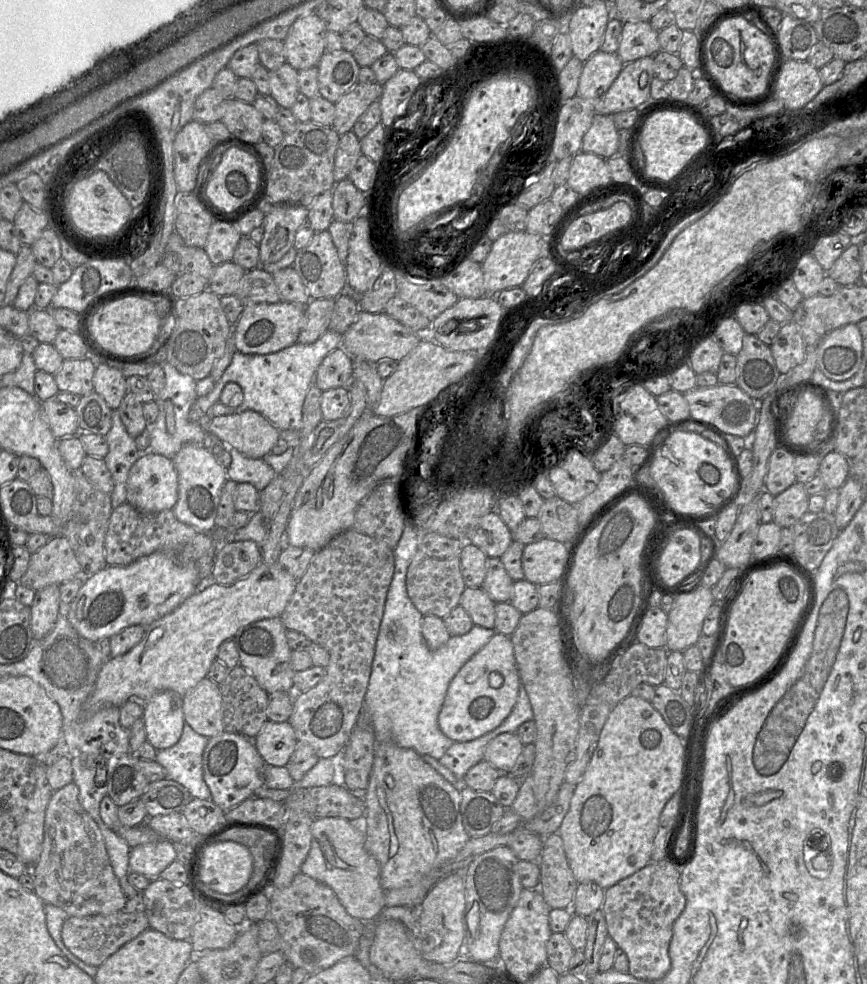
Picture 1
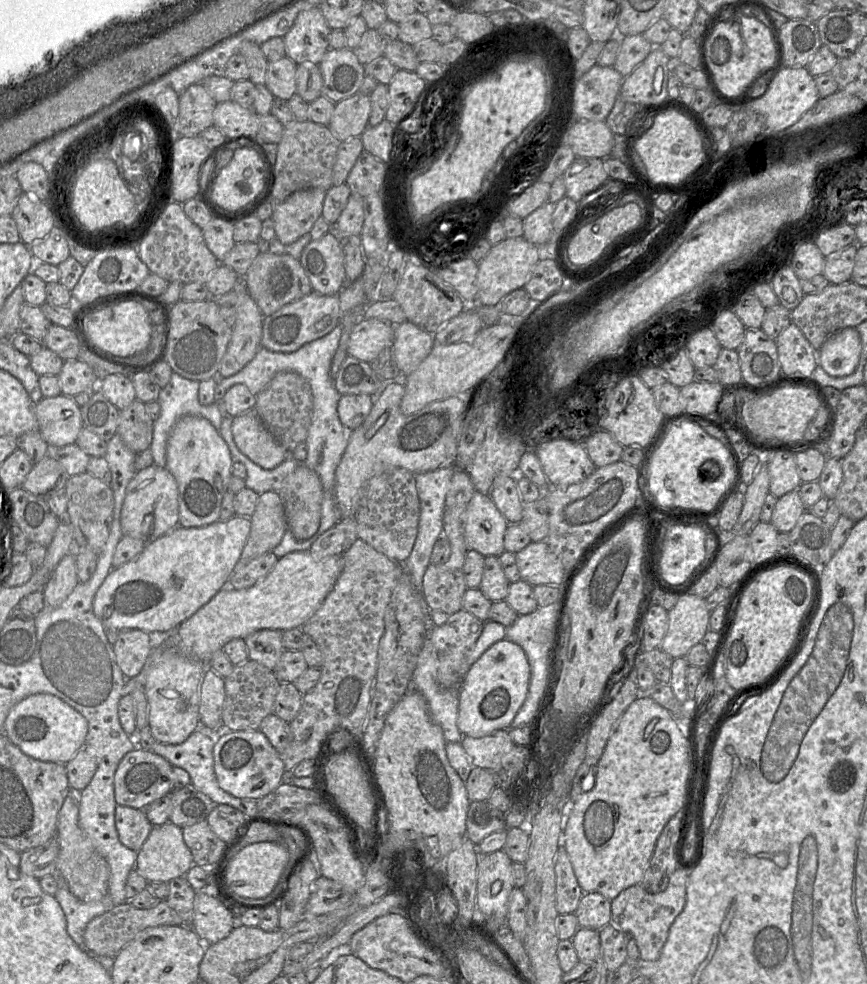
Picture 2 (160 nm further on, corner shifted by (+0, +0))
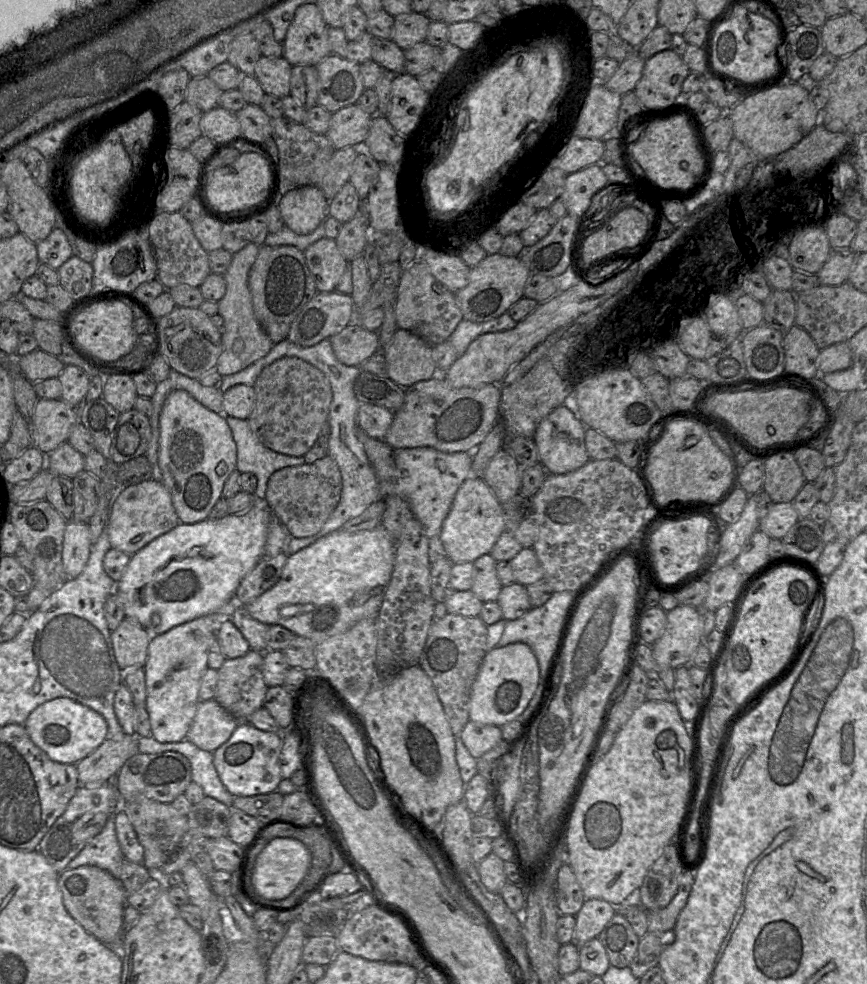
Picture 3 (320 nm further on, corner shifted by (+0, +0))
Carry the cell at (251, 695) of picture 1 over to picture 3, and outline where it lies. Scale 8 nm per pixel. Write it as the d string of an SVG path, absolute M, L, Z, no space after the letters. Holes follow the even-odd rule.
M250 650L242 657L227 658L218 669L215 699L238 722L247 722L252 713L263 707L268 690L263 677L264 653Z

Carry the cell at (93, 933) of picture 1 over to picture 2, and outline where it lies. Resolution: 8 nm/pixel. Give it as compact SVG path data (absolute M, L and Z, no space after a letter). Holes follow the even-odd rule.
M126 901L89 921L84 931L84 944L97 955L115 958L140 931L163 925L183 925L182 918L166 901L159 901L148 909L137 909Z

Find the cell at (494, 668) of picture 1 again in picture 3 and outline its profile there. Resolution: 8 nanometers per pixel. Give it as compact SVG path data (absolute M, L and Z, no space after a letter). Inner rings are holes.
M515 642L489 650L472 685L469 702L470 721L498 727L511 722L528 706L539 679L538 661L529 645Z

